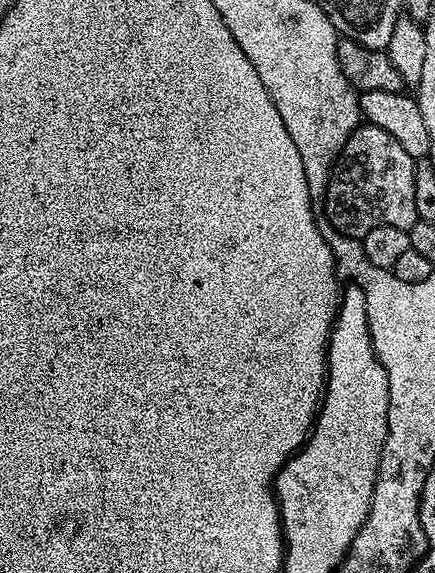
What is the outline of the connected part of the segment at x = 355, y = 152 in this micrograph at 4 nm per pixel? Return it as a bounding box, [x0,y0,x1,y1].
[324,124,419,240]

